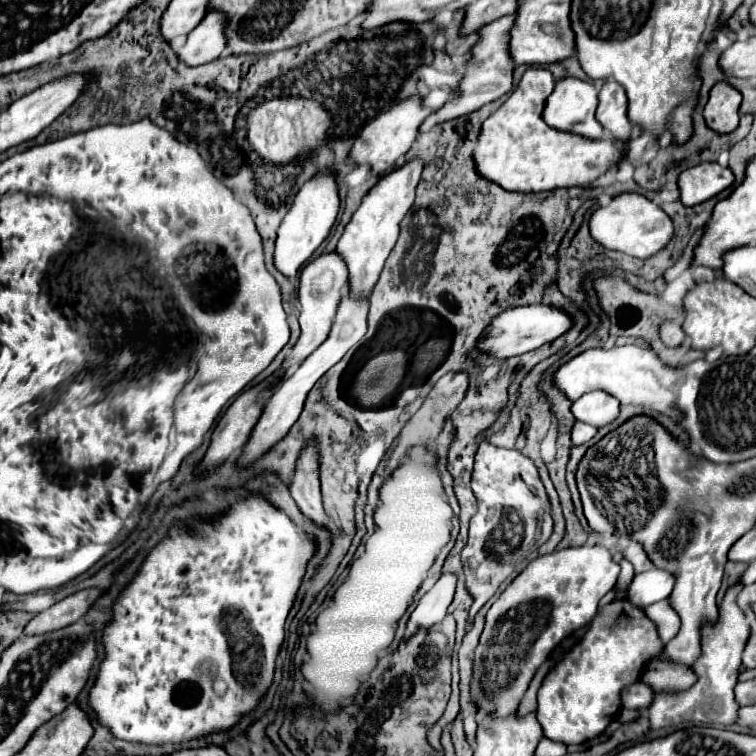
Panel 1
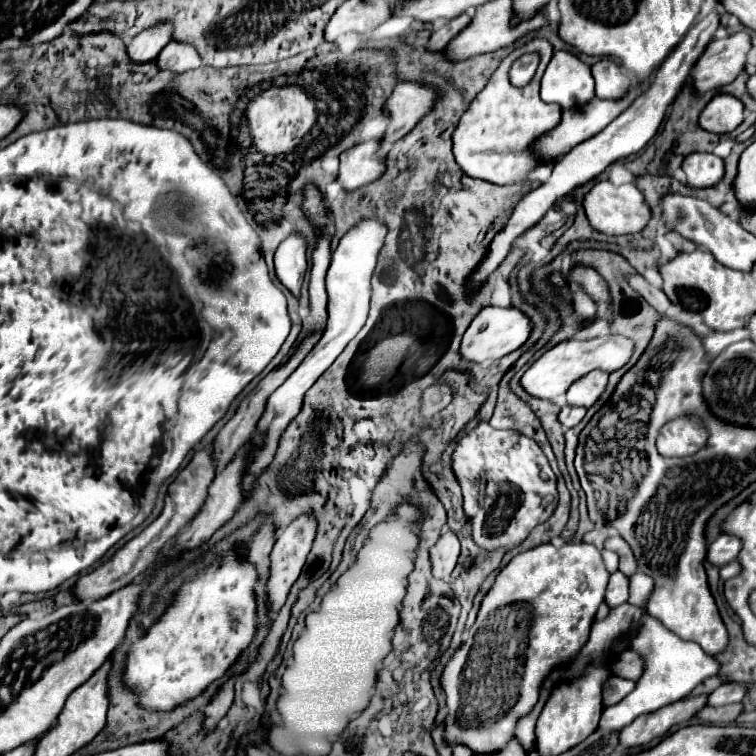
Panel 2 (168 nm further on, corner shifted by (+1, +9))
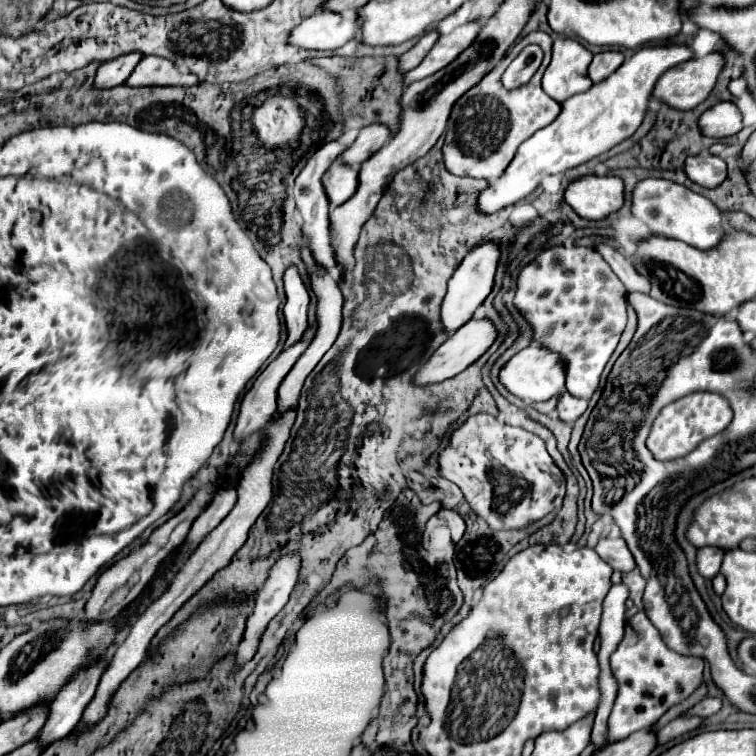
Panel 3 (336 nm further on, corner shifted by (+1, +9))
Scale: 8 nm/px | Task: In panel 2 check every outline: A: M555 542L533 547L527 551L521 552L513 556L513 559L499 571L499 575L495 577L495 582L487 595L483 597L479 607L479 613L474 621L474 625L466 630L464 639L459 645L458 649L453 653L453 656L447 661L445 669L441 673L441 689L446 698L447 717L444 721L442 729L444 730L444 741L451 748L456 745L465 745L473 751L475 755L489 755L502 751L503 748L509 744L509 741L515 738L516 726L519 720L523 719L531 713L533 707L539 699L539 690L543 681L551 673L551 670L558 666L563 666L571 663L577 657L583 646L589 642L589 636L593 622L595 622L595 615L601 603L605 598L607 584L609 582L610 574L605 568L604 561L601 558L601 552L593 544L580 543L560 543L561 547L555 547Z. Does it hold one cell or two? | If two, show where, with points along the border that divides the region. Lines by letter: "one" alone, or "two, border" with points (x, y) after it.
A: one

